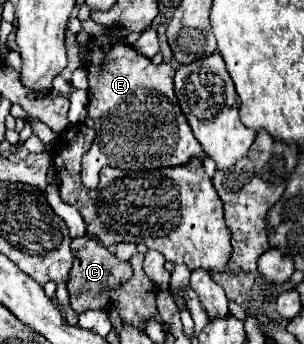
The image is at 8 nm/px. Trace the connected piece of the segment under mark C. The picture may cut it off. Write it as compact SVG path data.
M90 236L74 238L72 240L72 254L74 254L74 266L70 270L70 280L66 284L72 310L76 314L82 314L86 310L106 310L110 304L108 290L114 288L116 284L130 280L130 276L132 276L130 262L118 260L114 254L110 254L102 244L98 244Z

